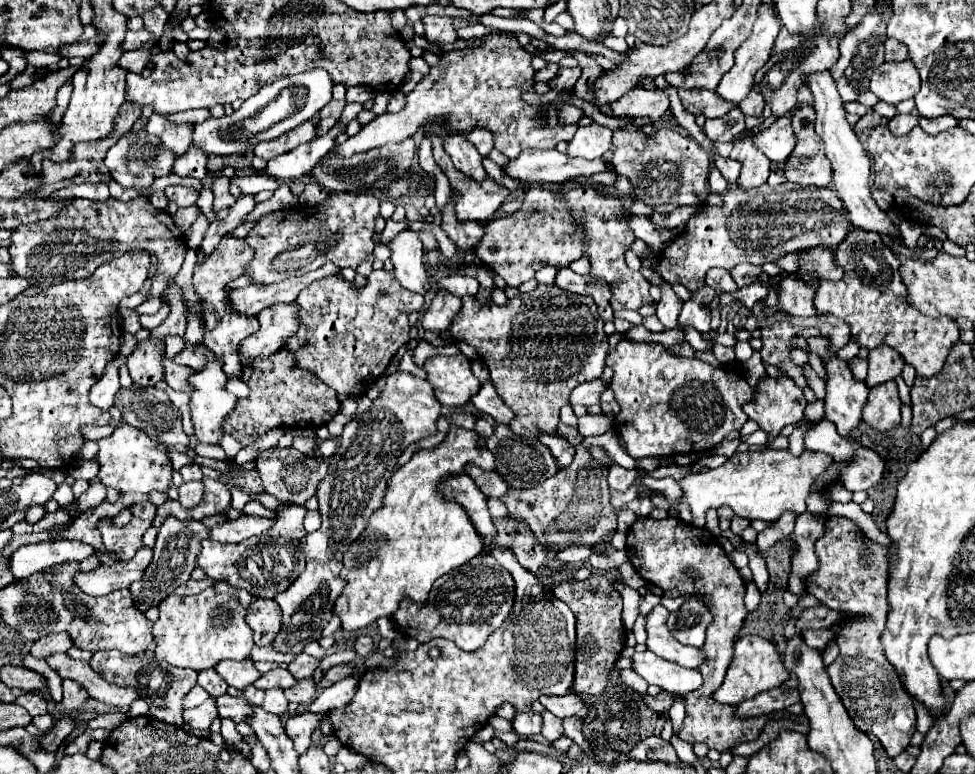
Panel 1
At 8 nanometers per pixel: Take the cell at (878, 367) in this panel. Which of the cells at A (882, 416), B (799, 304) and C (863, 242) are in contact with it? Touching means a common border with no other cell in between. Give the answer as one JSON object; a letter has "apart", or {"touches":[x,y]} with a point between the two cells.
{"A":{"touches":[881,383]},"B":"apart","C":{"touches":[892,349]}}

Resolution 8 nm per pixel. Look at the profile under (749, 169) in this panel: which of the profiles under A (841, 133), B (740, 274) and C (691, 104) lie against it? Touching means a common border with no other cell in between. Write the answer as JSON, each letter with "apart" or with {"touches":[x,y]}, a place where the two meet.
{"A":"apart","B":"apart","C":"apart"}

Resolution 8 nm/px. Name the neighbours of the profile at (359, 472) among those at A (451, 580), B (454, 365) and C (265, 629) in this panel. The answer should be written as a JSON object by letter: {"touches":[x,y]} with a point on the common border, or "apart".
{"A":"apart","B":{"touches":[433,391]},"C":{"touches":[281,619]}}

